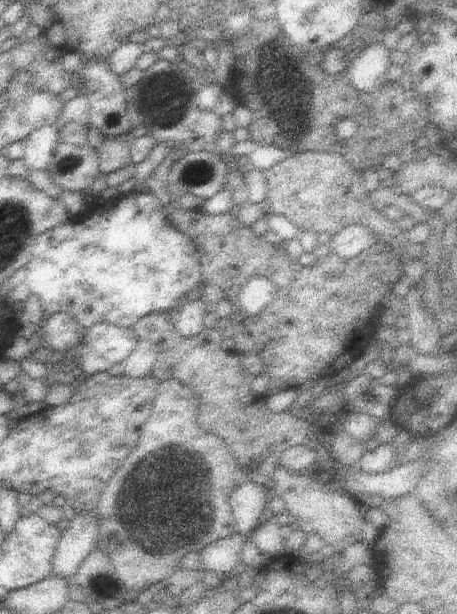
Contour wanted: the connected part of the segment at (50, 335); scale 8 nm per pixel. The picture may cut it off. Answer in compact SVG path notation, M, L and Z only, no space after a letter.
M57 312L49 316L43 324L41 339L50 350L63 353L75 348L84 331L85 328L81 327L71 314Z

